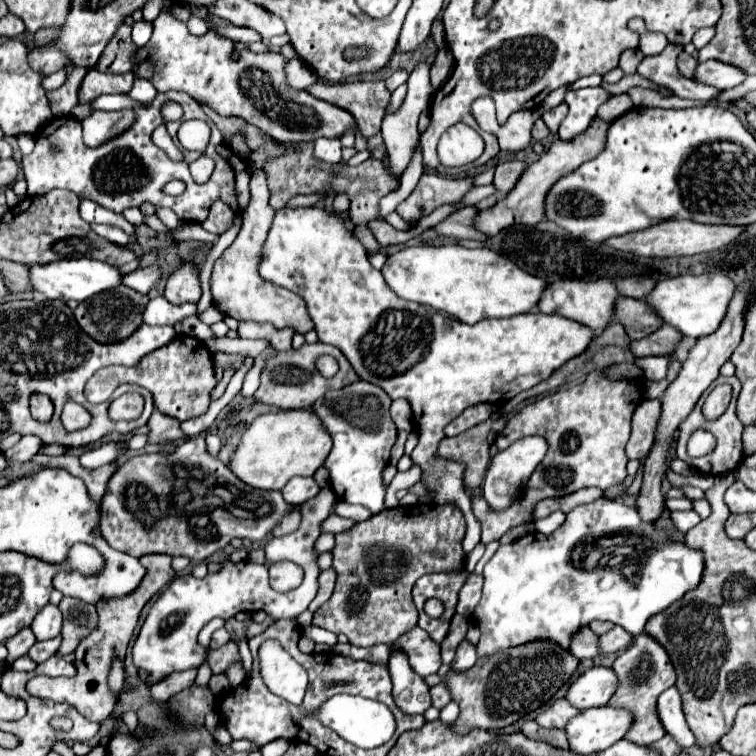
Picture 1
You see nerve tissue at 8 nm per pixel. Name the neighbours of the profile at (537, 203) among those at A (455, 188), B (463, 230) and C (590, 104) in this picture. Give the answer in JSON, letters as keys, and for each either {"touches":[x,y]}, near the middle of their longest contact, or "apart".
{"A":"apart","B":{"touches":[476,228]},"C":{"touches":[579,133]}}

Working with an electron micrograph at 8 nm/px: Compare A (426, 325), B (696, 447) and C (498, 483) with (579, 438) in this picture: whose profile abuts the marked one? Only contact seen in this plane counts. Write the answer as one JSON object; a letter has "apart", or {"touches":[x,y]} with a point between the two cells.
{"A":{"touches":[475,518]},"B":"apart","C":{"touches":[528,476]}}

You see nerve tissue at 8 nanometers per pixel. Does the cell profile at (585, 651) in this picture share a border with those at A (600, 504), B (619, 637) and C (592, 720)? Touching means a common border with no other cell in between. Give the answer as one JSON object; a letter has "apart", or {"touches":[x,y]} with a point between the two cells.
{"A":{"touches":[574,636]},"B":{"touches":[597,645]},"C":"apart"}

